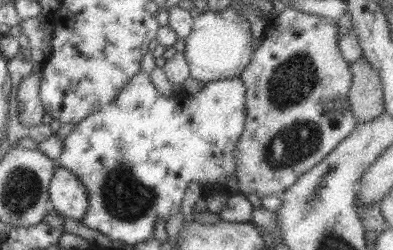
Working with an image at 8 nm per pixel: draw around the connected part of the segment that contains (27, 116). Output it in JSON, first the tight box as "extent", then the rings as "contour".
{"extent":[17,73,45,127],"contour":[[[34,73],[21,80],[17,88],[17,110],[22,125],[32,127],[41,123],[45,109],[40,99],[41,74]]]}

